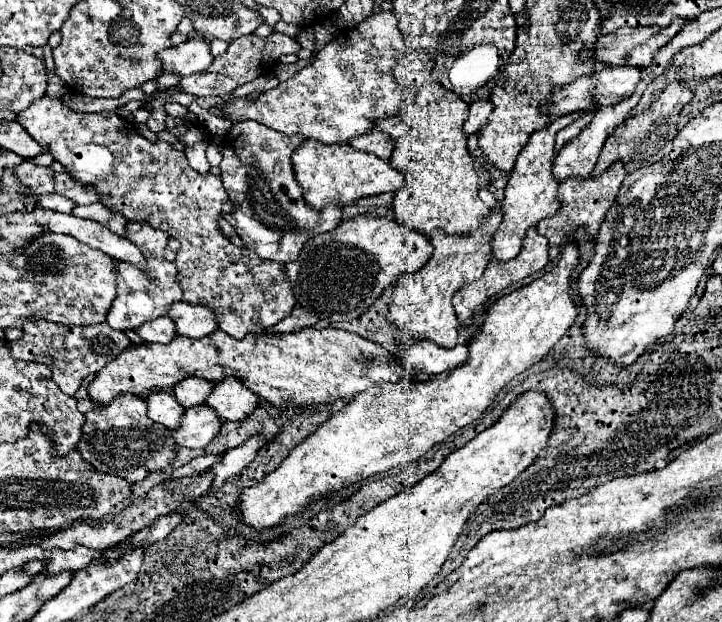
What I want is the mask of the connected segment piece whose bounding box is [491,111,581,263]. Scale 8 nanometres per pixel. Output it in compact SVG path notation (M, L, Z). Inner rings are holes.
M575 111L571 115L563 115L557 117L547 129L535 131L527 145L523 147L523 151L517 157L517 163L511 171L509 183L505 187L505 199L501 203L501 211L503 211L503 221L499 225L499 229L493 235L491 241L491 261L497 263L505 263L509 259L515 259L515 255L519 255L521 251L521 241L525 237L525 231L533 225L537 225L541 219L551 217L557 213L559 209L559 201L557 201L557 187L559 183L555 181L551 167L553 167L553 147L555 147L555 135L559 129L567 127L567 123L575 121L581 117L581 111Z

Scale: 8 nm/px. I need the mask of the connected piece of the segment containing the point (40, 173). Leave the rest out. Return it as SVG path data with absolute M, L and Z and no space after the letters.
M23 161L19 167L15 167L15 177L35 195L53 193L53 171L49 167L39 167L29 161Z

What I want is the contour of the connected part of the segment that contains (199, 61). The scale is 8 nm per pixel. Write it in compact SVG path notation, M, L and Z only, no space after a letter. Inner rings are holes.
M189 39L177 47L167 47L159 53L163 73L171 73L175 77L193 75L205 71L213 55L209 53L209 41L205 39Z

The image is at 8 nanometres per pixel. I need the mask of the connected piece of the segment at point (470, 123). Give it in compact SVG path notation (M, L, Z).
M475 101L475 103L471 103L469 105L469 117L463 123L463 131L467 135L481 131L487 125L487 119L489 119L491 111L493 111L493 105L489 101Z

